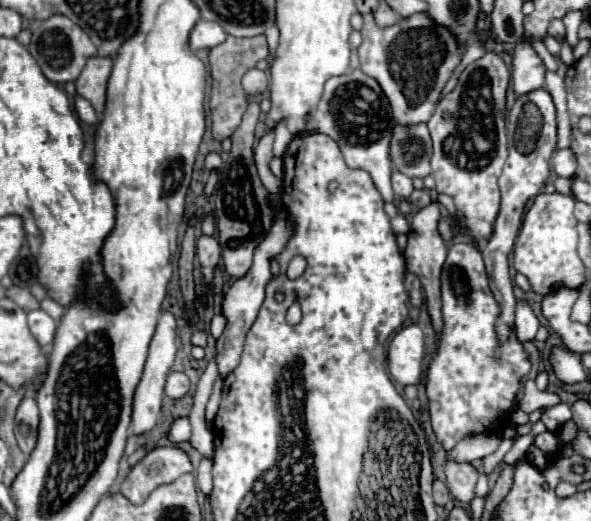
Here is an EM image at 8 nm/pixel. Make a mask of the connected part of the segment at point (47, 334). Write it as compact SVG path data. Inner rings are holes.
M42 309L28 313L28 327L40 345L48 345L56 333L56 321Z

